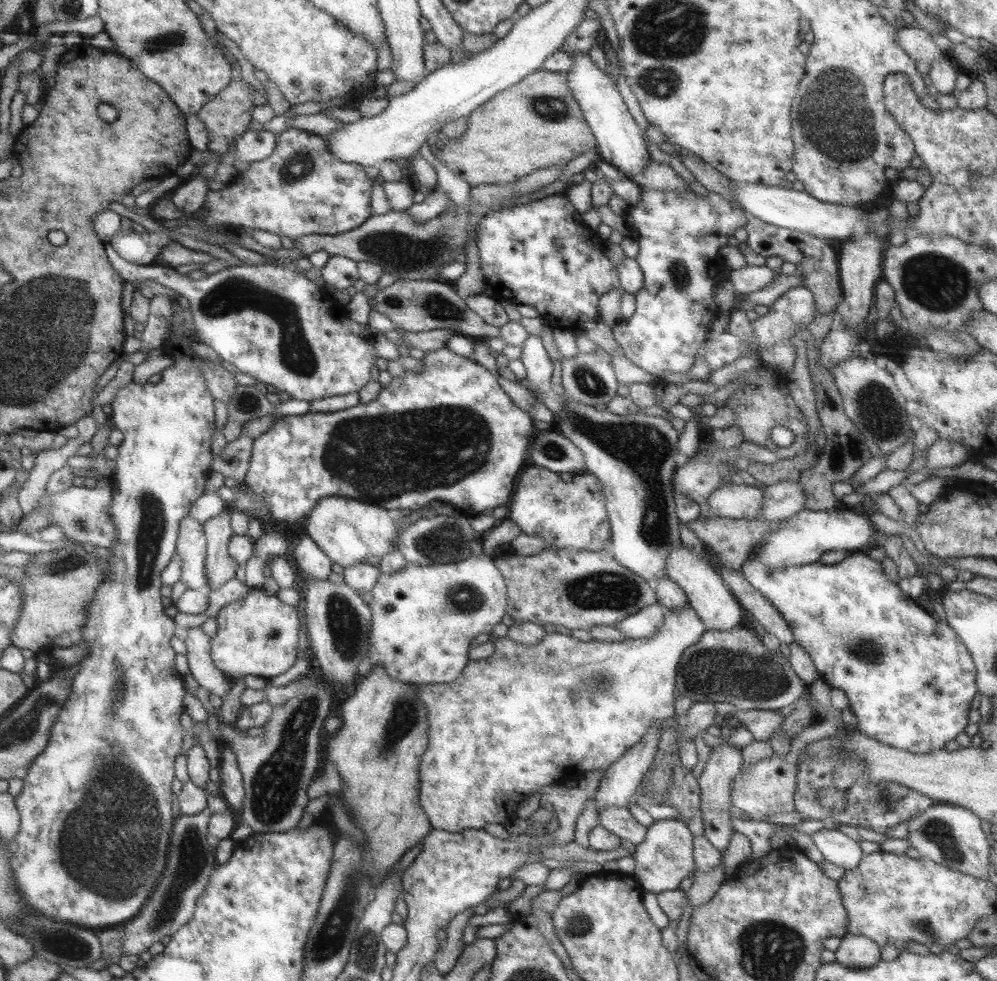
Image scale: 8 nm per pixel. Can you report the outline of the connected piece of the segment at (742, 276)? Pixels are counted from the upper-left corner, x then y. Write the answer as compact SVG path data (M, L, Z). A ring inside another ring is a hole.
M745 265L739 269L731 269L726 278L733 284L733 290L739 295L744 295L763 289L775 279L775 275L779 275L779 272L767 268L767 265Z

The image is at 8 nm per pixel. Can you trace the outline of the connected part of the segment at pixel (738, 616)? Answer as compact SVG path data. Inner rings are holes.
M671 547L665 559L665 576L683 590L687 604L697 613L705 630L729 631L741 626L745 610L724 586L723 579L711 565L706 554L706 549L701 555L695 555L686 547Z

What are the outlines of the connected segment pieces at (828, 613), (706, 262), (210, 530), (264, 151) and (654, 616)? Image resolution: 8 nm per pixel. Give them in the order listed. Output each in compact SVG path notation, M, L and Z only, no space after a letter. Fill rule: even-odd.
M861 552L847 553L847 556L837 556L832 564L825 564L819 561L801 564L801 566L786 566L767 570L759 560L749 557L741 565L740 571L750 586L761 592L766 600L781 613L781 617L791 628L793 641L795 641L807 654L819 674L832 688L843 690L846 694L848 709L856 716L858 732L865 734L868 738L895 747L910 753L927 754L933 751L942 750L947 741L955 737L967 726L967 712L973 696L978 692L976 689L975 667L969 655L969 651L955 634L948 623L937 622L931 617L931 612L919 606L913 599L907 597L901 590L883 574L880 561L870 559Z
M643 189L639 203L629 205L623 217L629 230L628 236L639 248L634 262L642 272L643 285L634 294L635 310L631 318L615 324L611 327L611 333L625 357L663 382L666 373L683 374L690 370L700 344L706 340L711 322L721 312L713 302L713 287L725 266L718 250L727 244L735 228L746 224L749 216L743 209L731 205L731 202L711 191L699 196L693 191L683 191L677 195L675 191L667 189Z
M229 508L203 523L202 530L206 539L203 567L210 589L215 589L233 578L238 566L227 550L228 542L234 536L230 528Z
M265 130L242 132L234 139L233 154L235 154L235 160L252 163L267 158L275 148L276 135Z
M649 605L615 623L614 627L629 639L642 639L657 631L665 614L661 606Z

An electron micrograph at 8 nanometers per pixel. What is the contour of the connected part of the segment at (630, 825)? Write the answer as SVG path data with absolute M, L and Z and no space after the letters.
M611 805L605 807L598 814L598 824L623 840L628 840L633 845L645 840L647 828L631 816L627 807Z

